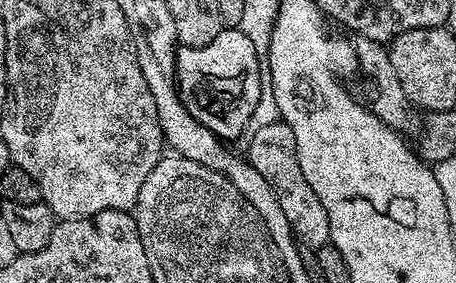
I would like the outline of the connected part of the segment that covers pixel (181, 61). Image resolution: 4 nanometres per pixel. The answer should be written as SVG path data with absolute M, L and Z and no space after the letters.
M224 27L205 47L182 47L175 54L175 83L183 105L221 139L239 137L249 129L250 116L261 99L264 66L249 37L238 27Z

